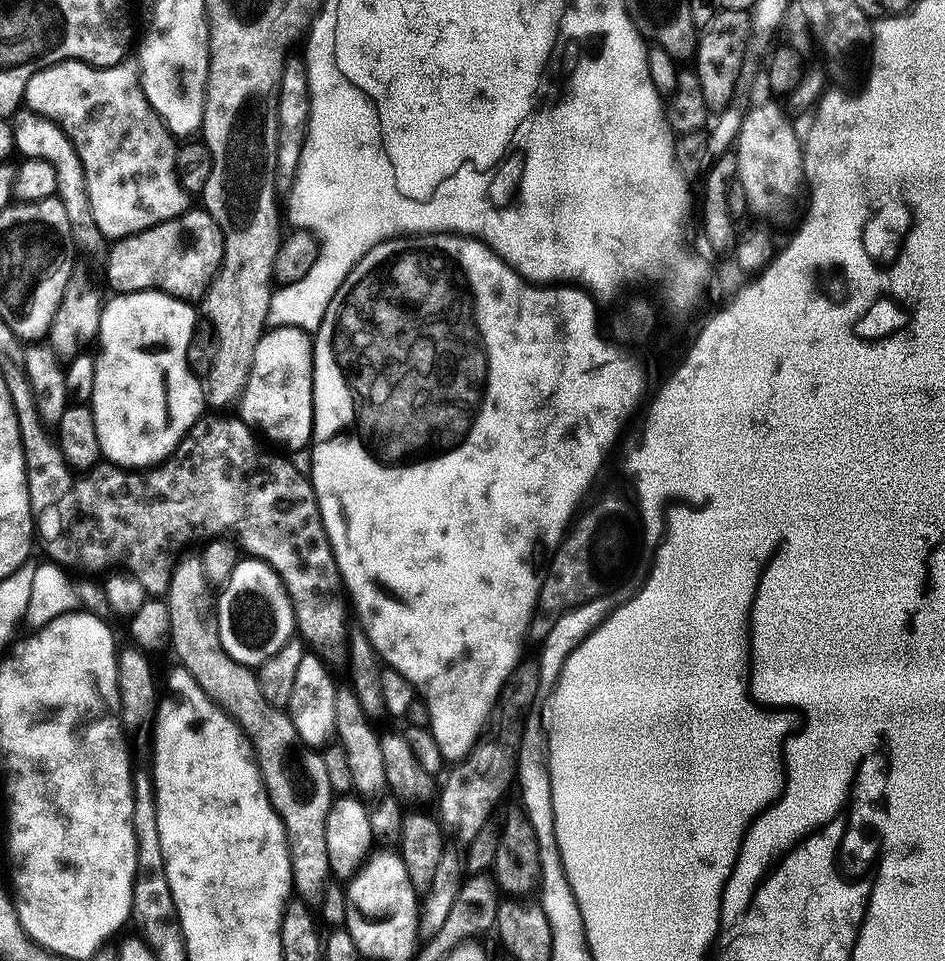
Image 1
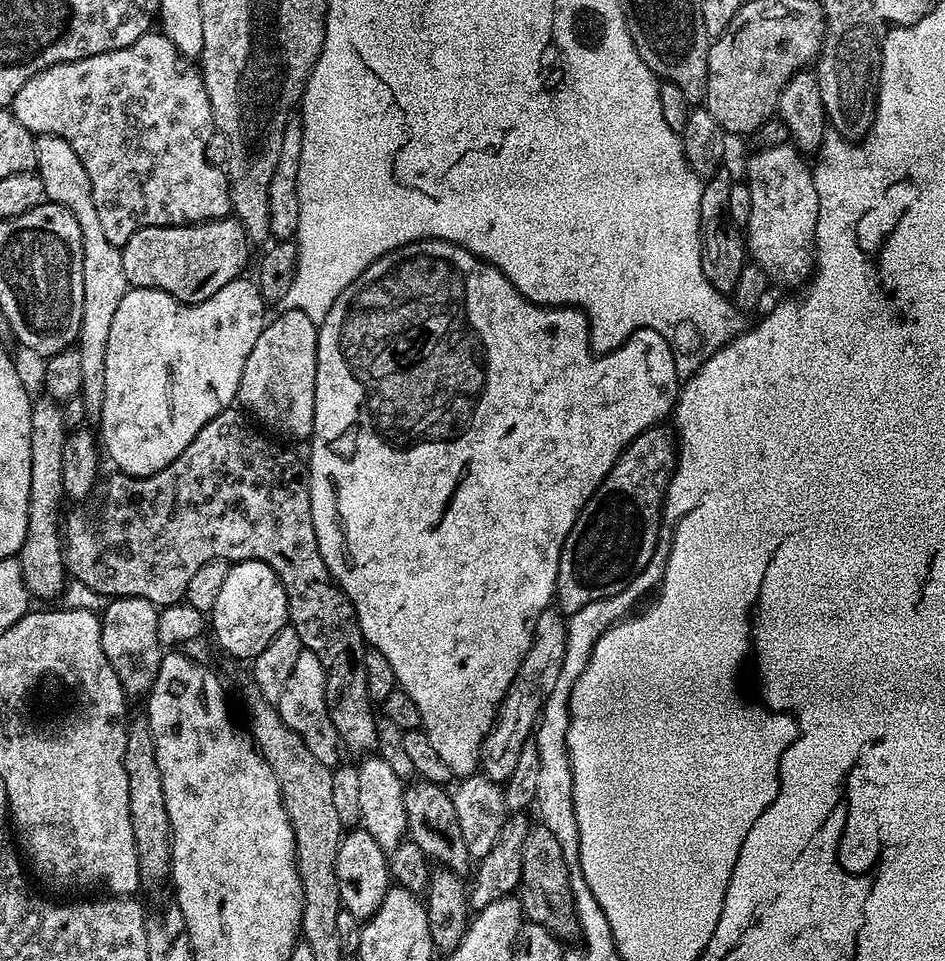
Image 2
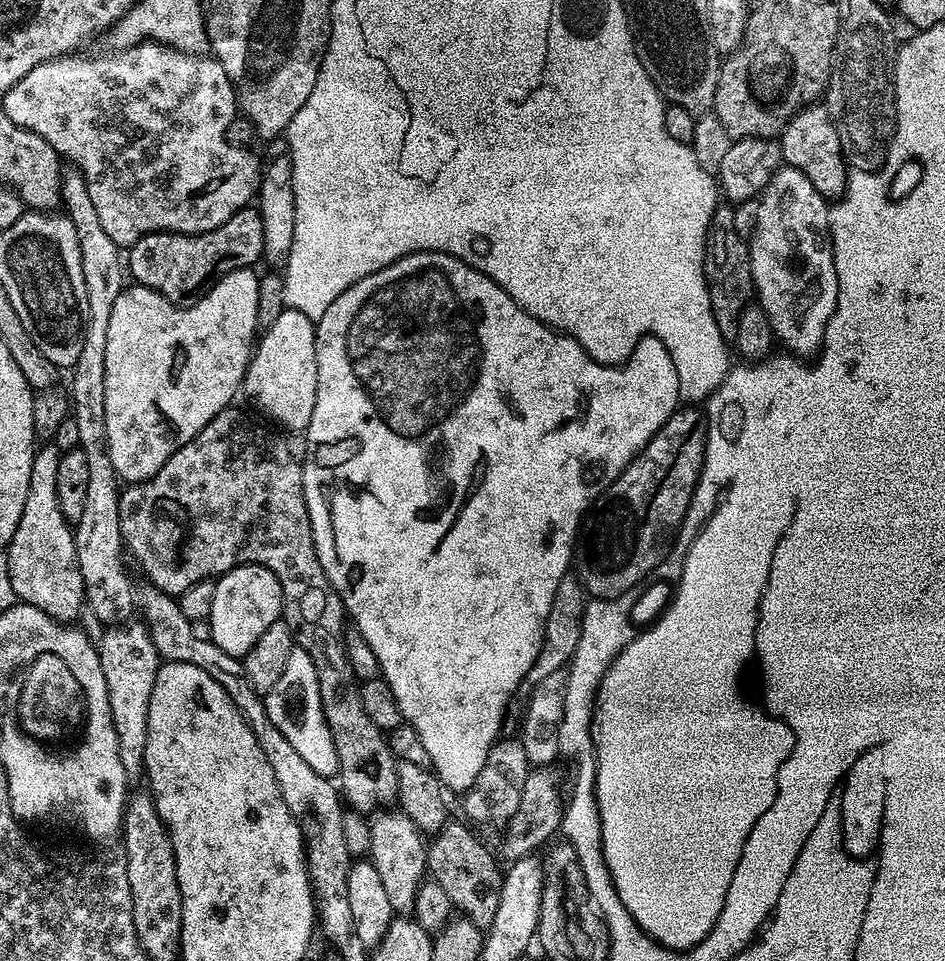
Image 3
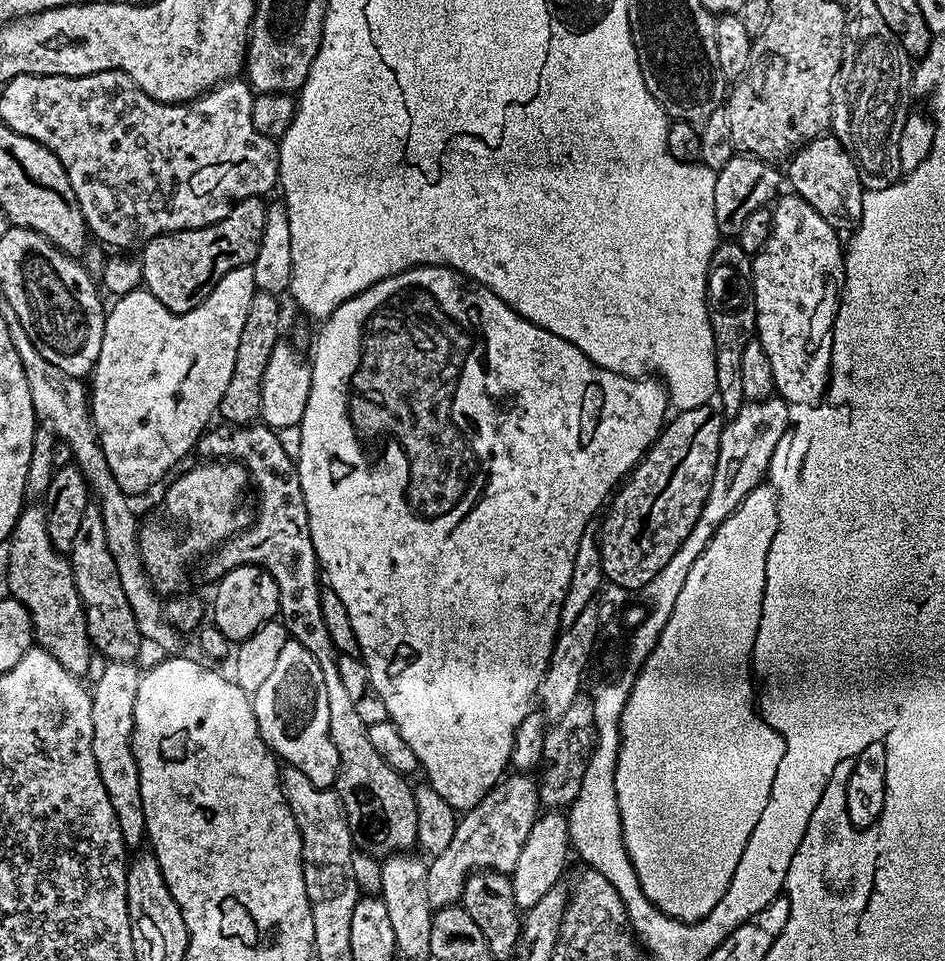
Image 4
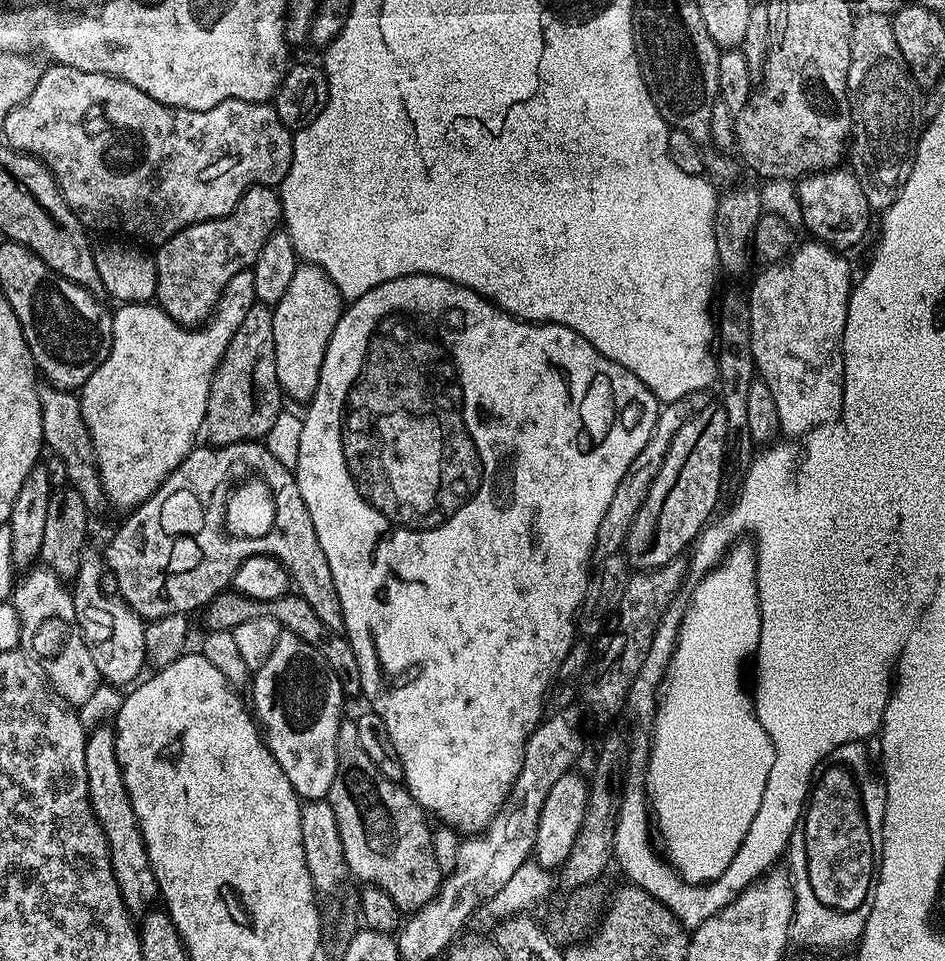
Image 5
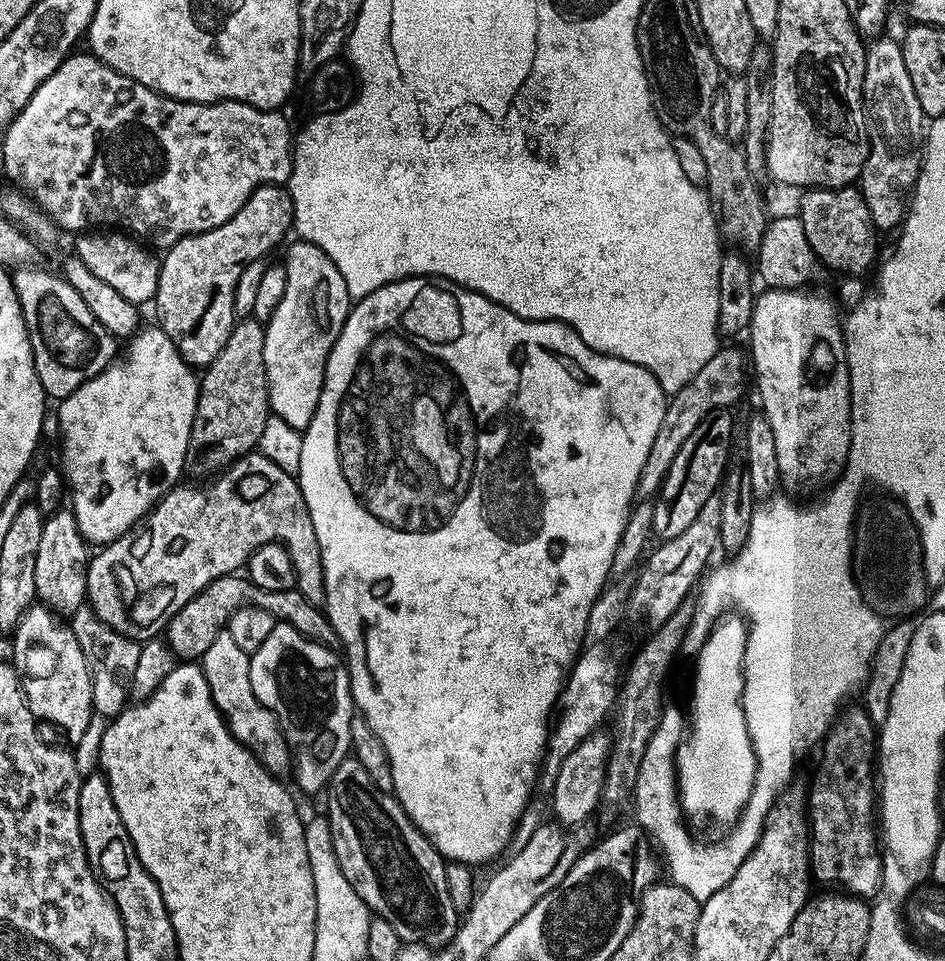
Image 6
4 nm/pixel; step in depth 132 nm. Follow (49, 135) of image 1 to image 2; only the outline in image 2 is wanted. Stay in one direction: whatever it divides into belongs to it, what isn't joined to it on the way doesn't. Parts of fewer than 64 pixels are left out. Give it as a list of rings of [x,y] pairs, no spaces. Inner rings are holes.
[[[57,136],[35,137],[36,142],[36,167],[35,171],[44,187],[44,195],[51,203],[62,206],[70,214],[74,214],[74,222],[78,222],[82,234],[82,326],[80,327],[80,339],[78,351],[82,358],[82,386],[80,396],[84,400],[84,408],[92,415],[99,417],[104,401],[104,386],[106,384],[106,346],[110,337],[110,326],[117,313],[118,304],[130,289],[126,270],[122,270],[122,254],[120,249],[114,247],[106,239],[102,231],[102,222],[98,219],[98,209],[94,207],[94,194],[90,190],[90,174],[86,174],[86,166],[82,166],[82,158],[74,154],[74,146]]]

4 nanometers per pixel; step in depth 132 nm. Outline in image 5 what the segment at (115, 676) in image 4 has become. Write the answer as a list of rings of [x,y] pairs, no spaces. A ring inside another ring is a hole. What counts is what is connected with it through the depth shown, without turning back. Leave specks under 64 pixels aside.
[[[96,726],[88,732],[86,742],[86,782],[90,790],[90,802],[96,820],[106,834],[106,842],[110,850],[112,873],[118,882],[118,890],[124,899],[129,913],[140,914],[149,907],[148,904],[158,896],[154,870],[150,866],[150,858],[146,850],[146,842],[140,833],[138,818],[134,814],[134,806],[130,802],[130,794],[126,794],[126,782],[122,778],[122,770],[118,766],[116,753],[115,727]]]

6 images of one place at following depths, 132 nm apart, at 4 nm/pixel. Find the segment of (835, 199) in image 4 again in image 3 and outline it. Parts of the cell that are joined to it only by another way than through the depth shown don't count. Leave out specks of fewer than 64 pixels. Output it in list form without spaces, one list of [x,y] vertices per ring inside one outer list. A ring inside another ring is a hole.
[[[823,103],[809,104],[796,112],[780,133],[778,143],[783,163],[789,168],[800,170],[810,180],[814,190],[818,190],[818,194],[825,198],[839,198],[844,195],[850,169],[844,159],[838,130],[828,117],[828,109]]]

